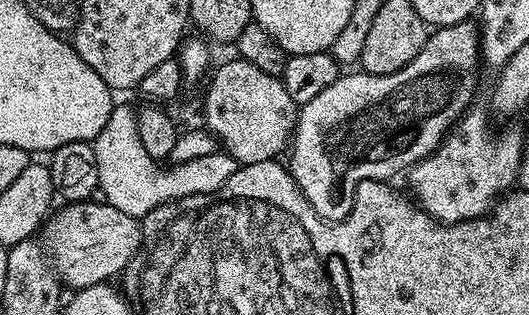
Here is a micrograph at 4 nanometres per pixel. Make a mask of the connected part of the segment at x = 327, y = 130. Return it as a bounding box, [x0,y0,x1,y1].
[288,20,481,221]

